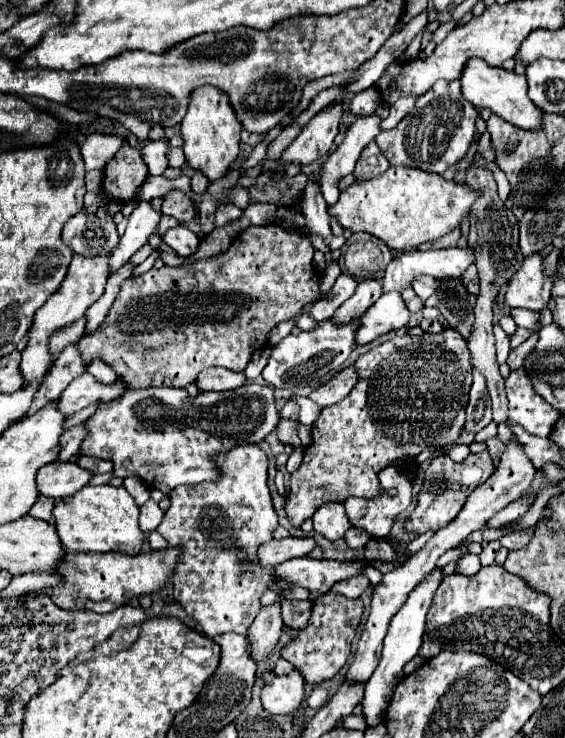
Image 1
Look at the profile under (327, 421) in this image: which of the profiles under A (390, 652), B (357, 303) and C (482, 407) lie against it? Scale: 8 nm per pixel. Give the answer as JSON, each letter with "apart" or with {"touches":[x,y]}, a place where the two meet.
{"A":"apart","B":"apart","C":{"touches":[470,388]}}

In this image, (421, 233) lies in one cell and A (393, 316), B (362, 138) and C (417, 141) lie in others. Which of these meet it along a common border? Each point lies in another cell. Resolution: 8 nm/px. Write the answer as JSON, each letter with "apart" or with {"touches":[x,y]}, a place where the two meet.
{"A":"apart","B":{"touches":[337,201]},"C":{"touches":[417,168]}}

